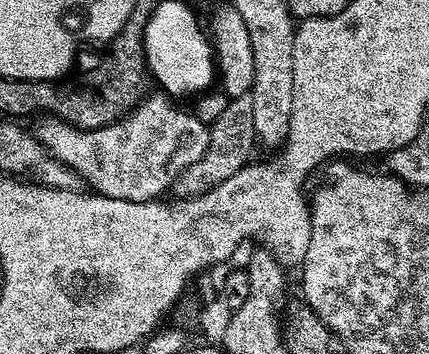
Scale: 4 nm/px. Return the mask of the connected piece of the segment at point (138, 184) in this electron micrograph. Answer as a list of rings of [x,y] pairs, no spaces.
[[[145,95],[143,99],[120,120],[107,124],[101,128],[76,128],[57,116],[41,115],[35,121],[34,135],[36,141],[47,152],[66,166],[70,166],[81,179],[91,188],[93,193],[109,196],[115,200],[129,200],[130,202],[146,202],[163,197],[164,191],[171,189],[180,175],[182,166],[198,162],[208,153],[210,139],[209,125],[203,124],[191,111],[183,112],[179,103],[173,102],[167,95]]]

